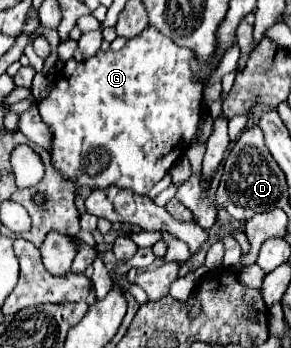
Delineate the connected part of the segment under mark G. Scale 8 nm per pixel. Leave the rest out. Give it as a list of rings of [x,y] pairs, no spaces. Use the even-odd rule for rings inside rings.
[[[148,25],[120,51],[98,51],[86,61],[66,61],[50,93],[36,103],[42,121],[50,127],[50,159],[76,187],[106,189],[110,185],[146,195],[190,147],[200,119],[202,85],[192,79],[192,51],[178,47],[172,39]]]

